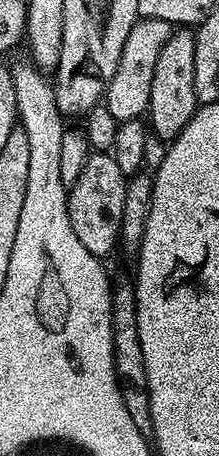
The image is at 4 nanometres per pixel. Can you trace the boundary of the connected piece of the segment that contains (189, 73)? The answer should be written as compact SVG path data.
M189 28L172 31L169 42L161 46L161 54L157 57L157 66L153 70L153 90L149 94L149 106L145 113L149 128L163 139L170 142L193 118L195 109L200 107L195 93L195 32Z

